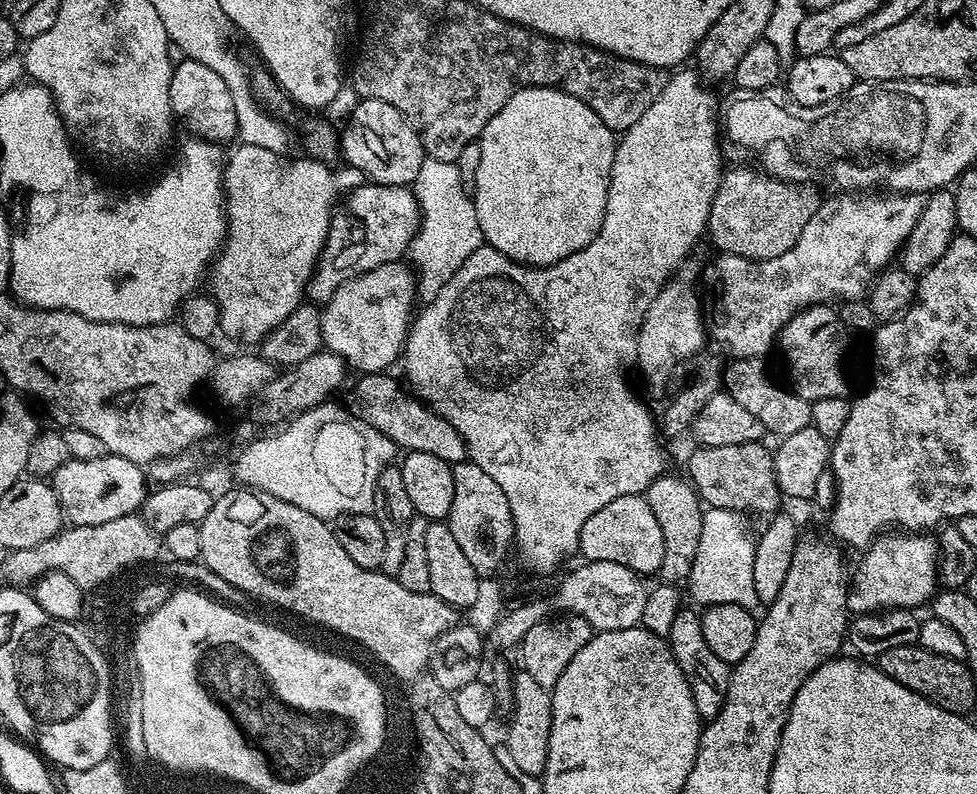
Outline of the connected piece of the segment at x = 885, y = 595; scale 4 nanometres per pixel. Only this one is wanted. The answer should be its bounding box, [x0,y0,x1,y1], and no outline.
[848,530,938,614]

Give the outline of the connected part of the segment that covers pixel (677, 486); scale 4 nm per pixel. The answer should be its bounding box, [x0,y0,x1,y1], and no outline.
[642,475,705,586]

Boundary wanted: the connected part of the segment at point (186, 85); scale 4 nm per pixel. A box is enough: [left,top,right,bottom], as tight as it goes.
[170,59,238,146]

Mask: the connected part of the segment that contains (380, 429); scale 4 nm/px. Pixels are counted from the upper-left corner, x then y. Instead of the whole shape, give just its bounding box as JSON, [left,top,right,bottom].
[346,372,466,464]

